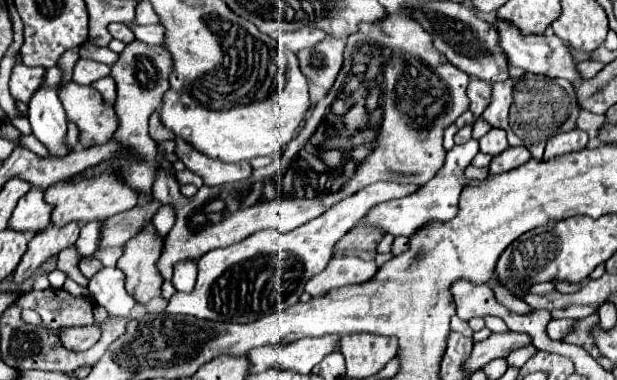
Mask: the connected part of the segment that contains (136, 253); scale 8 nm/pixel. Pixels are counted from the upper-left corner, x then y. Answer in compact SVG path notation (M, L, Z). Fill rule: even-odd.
M149 224L143 232L139 232L123 246L125 254L117 262L117 266L125 274L125 288L129 296L133 296L143 306L151 298L161 294L163 278L155 268L155 262L161 254L161 246L163 238L159 238L155 234L153 224Z

